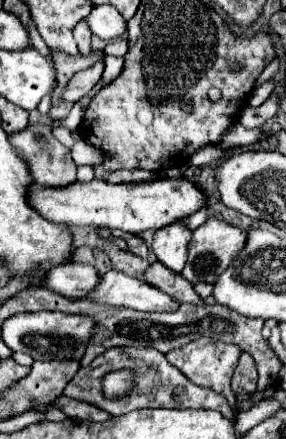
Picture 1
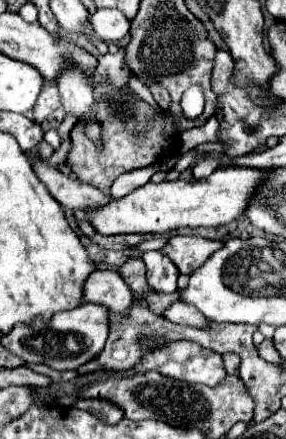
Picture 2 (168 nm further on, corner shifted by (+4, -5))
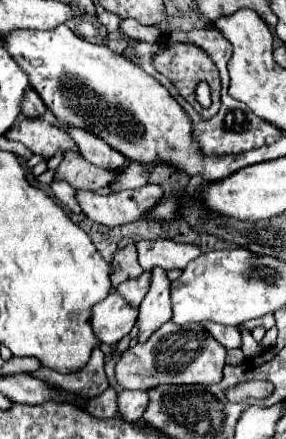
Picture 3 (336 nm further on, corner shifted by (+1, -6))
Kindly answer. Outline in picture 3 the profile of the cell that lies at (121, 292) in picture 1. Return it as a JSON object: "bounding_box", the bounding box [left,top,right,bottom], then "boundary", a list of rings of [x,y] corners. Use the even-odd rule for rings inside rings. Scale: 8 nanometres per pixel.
{"bounding_box":[205,322,241,350],"boundary":[[[205,322],[205,326],[211,332],[211,336],[215,336],[217,342],[221,342],[227,350],[241,348],[241,332],[237,326],[223,326],[215,322]]]}

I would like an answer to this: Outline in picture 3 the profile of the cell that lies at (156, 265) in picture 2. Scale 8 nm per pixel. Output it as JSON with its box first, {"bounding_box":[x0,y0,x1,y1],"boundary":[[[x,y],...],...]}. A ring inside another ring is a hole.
{"bounding_box":[137,270,171,342],"boundary":[[[153,270],[151,288],[145,296],[145,300],[139,306],[139,332],[137,342],[147,342],[147,338],[159,330],[165,322],[171,320],[171,300],[169,300],[169,280],[165,276],[165,270]]]}

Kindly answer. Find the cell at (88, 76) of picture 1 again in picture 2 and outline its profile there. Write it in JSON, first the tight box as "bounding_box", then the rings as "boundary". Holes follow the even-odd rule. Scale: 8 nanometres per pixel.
{"bounding_box":[34,83,62,123],"boundary":[[[46,83],[42,87],[42,93],[36,101],[36,109],[34,109],[34,119],[38,123],[42,123],[50,113],[54,113],[56,109],[60,109],[62,103],[60,103],[60,91],[56,89],[54,83]]]}

